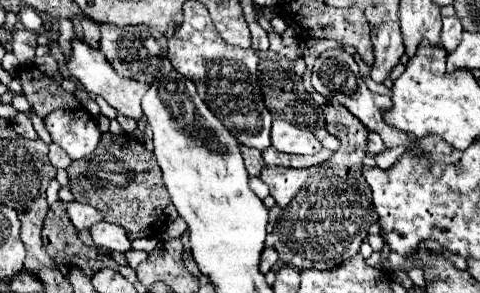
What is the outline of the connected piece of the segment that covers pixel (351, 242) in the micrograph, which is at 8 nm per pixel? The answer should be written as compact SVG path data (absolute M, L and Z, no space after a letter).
M308 58L304 61L306 70L302 77L303 85L323 110L326 129L339 130L341 148L331 160L307 170L281 166L263 168L261 180L271 188L271 196L283 210L271 236L267 238L267 246L273 246L279 252L279 258L293 268L331 270L359 252L361 242L367 238L367 228L377 222L377 214L369 198L371 190L361 174L361 162L367 148L367 130L335 98L325 98L313 90L310 77L315 60L309 62Z

